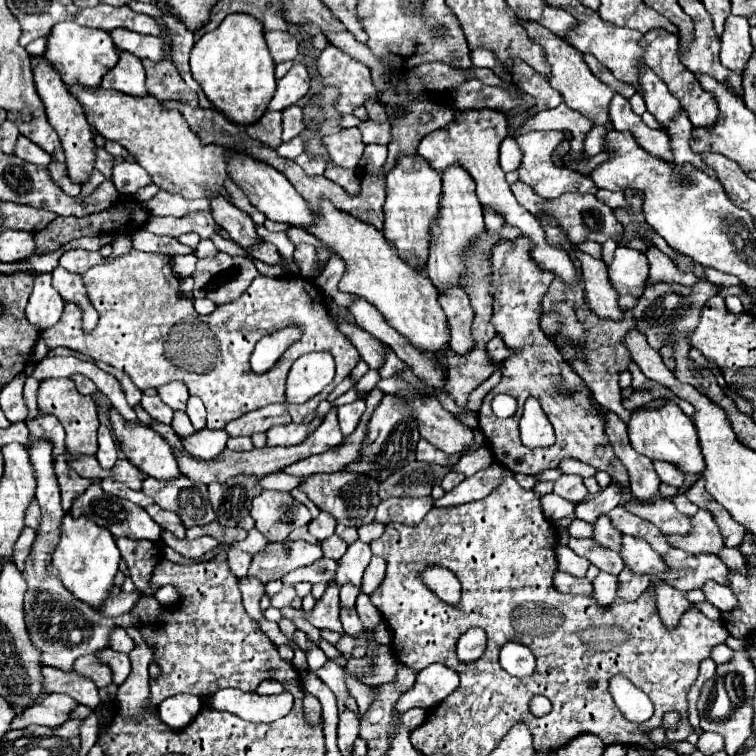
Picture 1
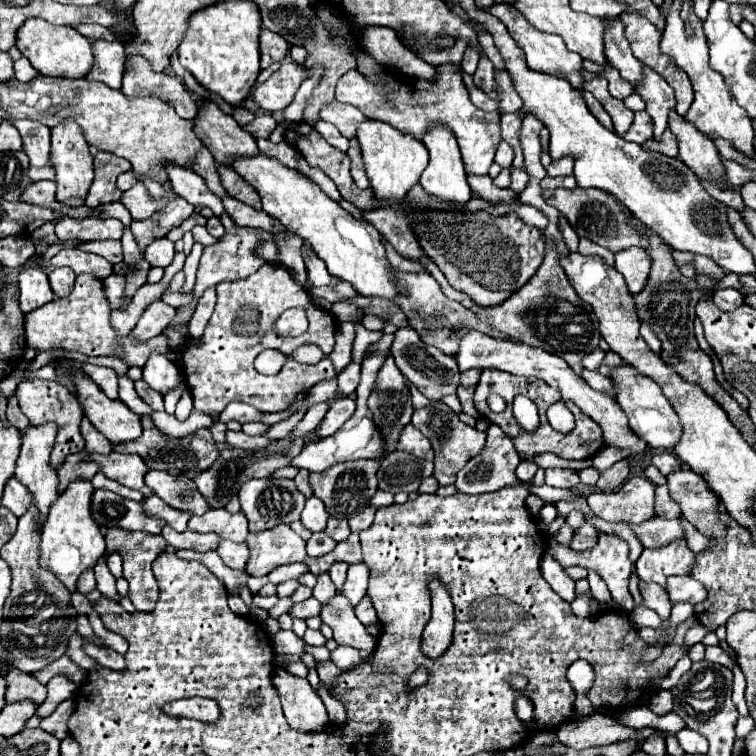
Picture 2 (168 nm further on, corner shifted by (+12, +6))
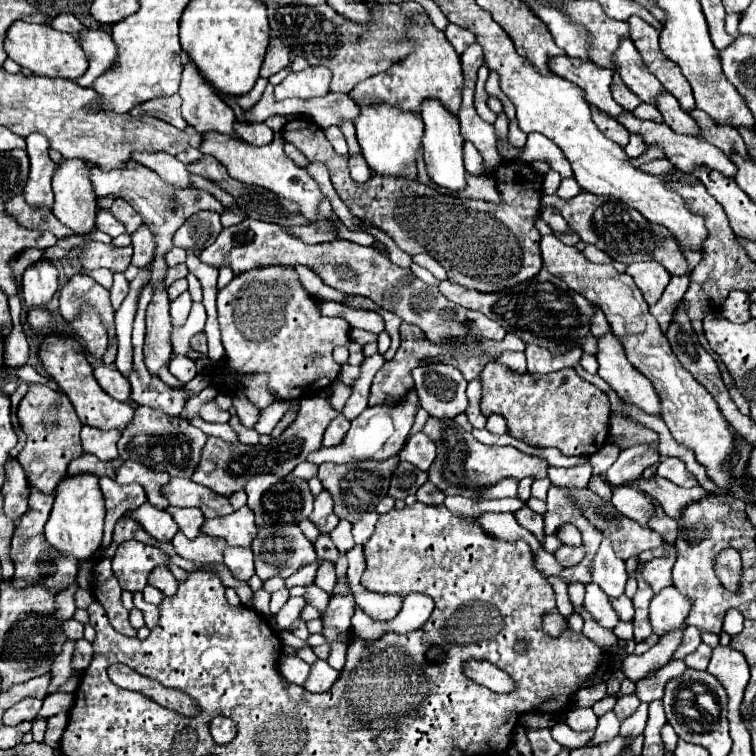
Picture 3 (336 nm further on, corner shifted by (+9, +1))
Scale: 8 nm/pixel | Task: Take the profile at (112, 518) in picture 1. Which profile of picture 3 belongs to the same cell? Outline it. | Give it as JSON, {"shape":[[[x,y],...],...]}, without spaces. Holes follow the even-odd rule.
{"shape":[[[149,501],[145,505],[141,505],[139,509],[127,513],[127,515],[131,515],[157,541],[171,541],[175,537],[175,533],[179,531],[173,517],[167,511],[153,507]]]}

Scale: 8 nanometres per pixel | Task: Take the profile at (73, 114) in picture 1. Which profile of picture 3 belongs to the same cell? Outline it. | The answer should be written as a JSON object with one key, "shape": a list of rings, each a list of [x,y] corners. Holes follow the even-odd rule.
{"shape":[[[65,159],[53,177],[53,215],[75,235],[89,235],[95,229],[97,197],[91,193],[87,171],[83,159]]]}

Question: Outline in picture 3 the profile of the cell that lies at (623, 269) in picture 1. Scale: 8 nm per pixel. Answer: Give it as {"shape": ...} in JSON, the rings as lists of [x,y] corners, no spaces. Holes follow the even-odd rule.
{"shape":[[[655,261],[631,263],[627,267],[627,273],[635,279],[637,287],[641,289],[641,293],[643,293],[643,297],[649,305],[655,305],[659,301],[659,297],[663,295],[665,287],[671,279],[669,271],[663,265],[655,263]]]}

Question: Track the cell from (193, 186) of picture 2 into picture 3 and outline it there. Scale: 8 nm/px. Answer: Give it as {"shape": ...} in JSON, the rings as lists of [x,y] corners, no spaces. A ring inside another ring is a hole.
{"shape":[[[135,151],[135,153],[131,153],[131,157],[137,163],[141,163],[141,165],[153,169],[155,173],[159,173],[159,177],[163,181],[167,181],[167,183],[171,183],[175,187],[191,185],[187,167],[181,161],[177,161],[173,155],[167,155],[163,151],[157,151],[157,153],[137,153]]]}

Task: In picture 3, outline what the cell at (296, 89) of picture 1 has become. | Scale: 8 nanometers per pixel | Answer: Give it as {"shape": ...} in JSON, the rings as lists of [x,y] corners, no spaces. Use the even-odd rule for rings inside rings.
{"shape":[[[307,67],[299,73],[289,73],[277,87],[275,99],[287,97],[323,97],[329,93],[331,71],[327,67]]]}

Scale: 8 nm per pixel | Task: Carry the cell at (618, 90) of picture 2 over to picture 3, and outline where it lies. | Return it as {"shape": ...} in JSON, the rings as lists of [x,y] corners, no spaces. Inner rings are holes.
{"shape":[[[619,73],[613,75],[613,83],[611,83],[611,93],[613,93],[613,99],[625,109],[625,111],[633,111],[637,105],[641,105],[639,97],[635,93],[631,93],[627,89],[627,85],[623,85]]]}

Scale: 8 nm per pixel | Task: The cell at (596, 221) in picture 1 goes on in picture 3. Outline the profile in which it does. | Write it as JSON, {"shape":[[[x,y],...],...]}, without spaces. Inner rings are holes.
{"shape":[[[581,191],[577,197],[565,201],[557,195],[551,195],[551,197],[543,195],[541,205],[543,207],[547,207],[547,205],[557,207],[561,211],[563,219],[569,223],[569,227],[585,243],[599,247],[615,261],[621,261],[625,265],[635,263],[635,261],[657,261],[671,275],[687,275],[689,273],[687,259],[683,257],[681,247],[675,241],[675,237],[671,235],[671,231],[665,229],[663,225],[649,223],[639,211],[635,211],[633,207],[629,207],[625,203],[619,203],[619,199],[615,199],[615,197],[603,197],[603,195],[599,197],[599,195],[591,195],[587,191]]]}

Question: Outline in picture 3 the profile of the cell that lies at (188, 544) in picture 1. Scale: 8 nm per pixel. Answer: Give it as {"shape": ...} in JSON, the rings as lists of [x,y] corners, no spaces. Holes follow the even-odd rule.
{"shape":[[[181,531],[173,537],[171,543],[173,543],[177,555],[181,555],[183,559],[201,561],[201,563],[221,563],[223,551],[227,547],[227,543],[219,537],[209,537],[209,535],[201,533],[195,541],[191,541]]]}

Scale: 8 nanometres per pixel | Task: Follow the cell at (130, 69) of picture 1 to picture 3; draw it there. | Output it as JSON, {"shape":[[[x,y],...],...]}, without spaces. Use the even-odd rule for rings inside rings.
{"shape":[[[85,29],[77,41],[87,55],[89,69],[75,83],[81,87],[91,87],[91,83],[113,65],[117,49],[109,33],[103,29]]]}

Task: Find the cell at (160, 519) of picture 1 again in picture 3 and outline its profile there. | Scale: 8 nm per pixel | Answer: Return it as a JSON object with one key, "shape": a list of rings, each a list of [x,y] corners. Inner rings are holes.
{"shape":[[[169,507],[167,509],[171,513],[171,517],[175,519],[175,523],[179,525],[179,529],[189,537],[195,539],[201,533],[201,525],[205,521],[203,513],[199,509],[179,509],[179,507]]]}

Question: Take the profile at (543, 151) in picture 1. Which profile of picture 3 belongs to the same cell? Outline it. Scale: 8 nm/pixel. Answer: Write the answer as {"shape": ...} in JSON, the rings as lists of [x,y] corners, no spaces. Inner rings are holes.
{"shape":[[[573,177],[571,179],[563,179],[563,185],[559,185],[559,197],[561,199],[571,199],[571,197],[575,197],[579,193],[581,193],[581,187]]]}

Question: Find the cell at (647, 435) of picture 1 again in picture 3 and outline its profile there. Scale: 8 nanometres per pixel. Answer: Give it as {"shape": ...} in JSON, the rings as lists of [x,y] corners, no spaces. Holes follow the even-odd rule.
{"shape":[[[611,331],[597,337],[597,363],[599,377],[627,403],[641,407],[649,415],[661,415],[659,397],[647,381],[625,357],[621,341],[615,339]]]}

